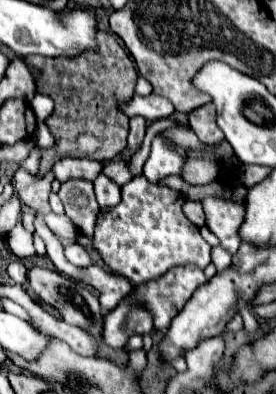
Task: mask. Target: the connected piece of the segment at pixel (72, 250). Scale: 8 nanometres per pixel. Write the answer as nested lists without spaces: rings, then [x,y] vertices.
[[[68,243],[66,245],[66,257],[74,263],[74,265],[78,265],[78,267],[88,267],[92,261],[90,261],[90,257],[88,257],[88,253],[86,253],[86,249],[80,245],[80,243]]]

